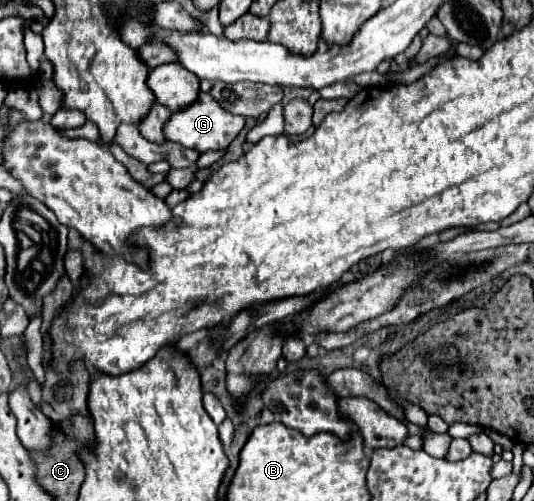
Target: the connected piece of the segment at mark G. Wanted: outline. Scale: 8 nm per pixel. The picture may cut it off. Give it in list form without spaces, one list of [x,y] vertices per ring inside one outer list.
[[[199,93],[199,99],[193,105],[171,115],[163,133],[169,141],[175,141],[175,143],[181,143],[183,147],[205,153],[209,149],[227,149],[231,145],[231,141],[239,135],[243,125],[245,125],[243,117],[227,113],[219,103],[213,101],[213,97],[209,93]]]

